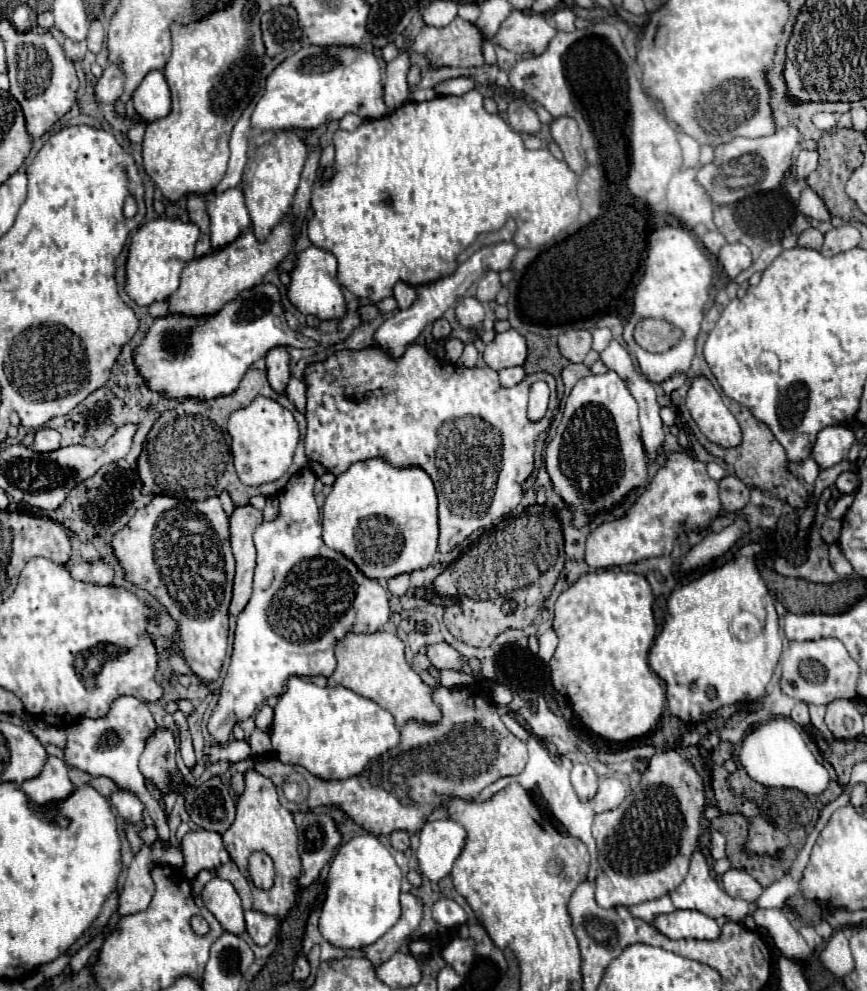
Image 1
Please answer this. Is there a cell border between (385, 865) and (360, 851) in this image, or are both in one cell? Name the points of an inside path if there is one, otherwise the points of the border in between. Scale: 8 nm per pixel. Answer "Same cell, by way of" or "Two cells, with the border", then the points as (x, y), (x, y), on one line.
Same cell, by way of (372, 857)

